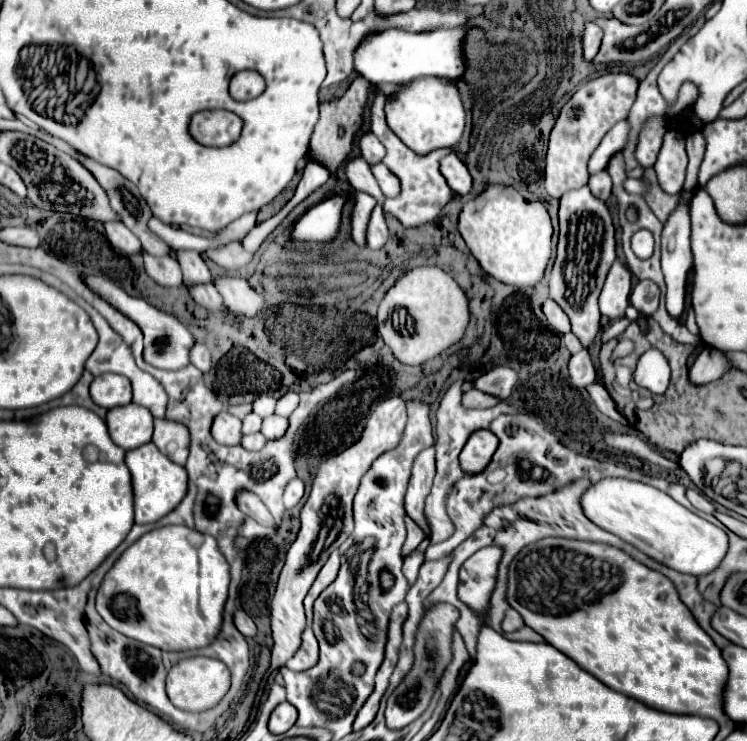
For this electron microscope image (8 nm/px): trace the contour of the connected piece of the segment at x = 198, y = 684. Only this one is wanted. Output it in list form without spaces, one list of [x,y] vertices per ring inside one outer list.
[[[190,656],[176,662],[166,676],[166,694],[170,702],[176,708],[188,712],[202,712],[216,706],[224,698],[228,688],[230,688],[230,672],[224,666],[224,662],[206,656]]]

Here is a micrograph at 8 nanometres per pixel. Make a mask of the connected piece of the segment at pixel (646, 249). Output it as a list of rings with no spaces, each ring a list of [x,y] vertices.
[[[640,230],[632,236],[632,250],[638,258],[650,258],[654,250],[654,238],[648,230]]]

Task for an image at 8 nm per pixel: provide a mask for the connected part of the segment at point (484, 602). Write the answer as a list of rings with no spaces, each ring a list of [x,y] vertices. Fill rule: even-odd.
[[[486,546],[472,554],[460,570],[460,600],[466,602],[472,610],[480,612],[488,608],[490,594],[496,584],[496,570],[500,564],[500,548]]]

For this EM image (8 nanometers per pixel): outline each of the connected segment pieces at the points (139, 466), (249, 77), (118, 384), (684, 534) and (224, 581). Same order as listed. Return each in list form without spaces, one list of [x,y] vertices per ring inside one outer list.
[[[144,444],[140,448],[128,450],[124,456],[124,462],[132,476],[132,492],[134,492],[134,522],[136,524],[150,524],[166,516],[172,508],[178,506],[178,502],[186,494],[186,470],[172,460],[168,460],[164,454],[158,452],[154,444]]]
[[[242,70],[230,80],[230,96],[234,100],[252,100],[260,96],[266,88],[264,78],[254,70]]]
[[[100,374],[92,380],[90,384],[90,396],[92,400],[102,406],[102,408],[116,408],[116,406],[126,406],[132,402],[132,388],[128,378],[120,374]]]
[[[602,478],[594,482],[580,498],[584,514],[600,528],[620,536],[650,558],[672,566],[674,570],[700,576],[708,574],[726,556],[728,536],[722,528],[690,512],[666,492],[628,478]]]
[[[162,526],[146,532],[128,546],[106,572],[96,592],[96,610],[108,626],[138,642],[160,650],[194,650],[208,646],[220,632],[220,618],[228,598],[230,566],[220,554],[216,540],[188,526]]]

